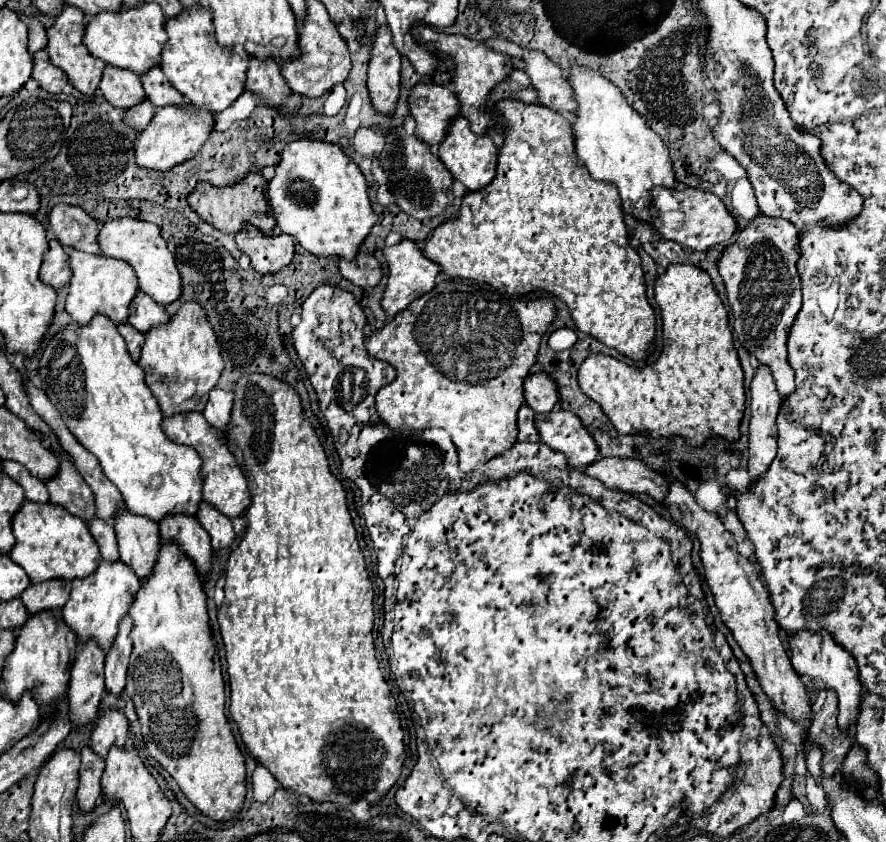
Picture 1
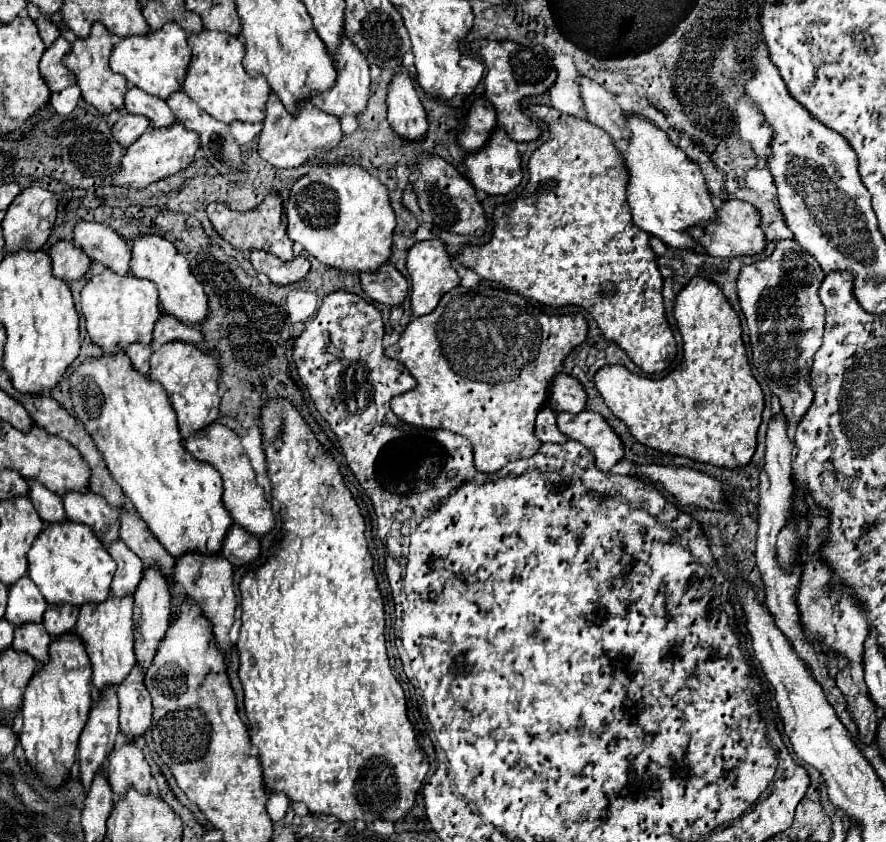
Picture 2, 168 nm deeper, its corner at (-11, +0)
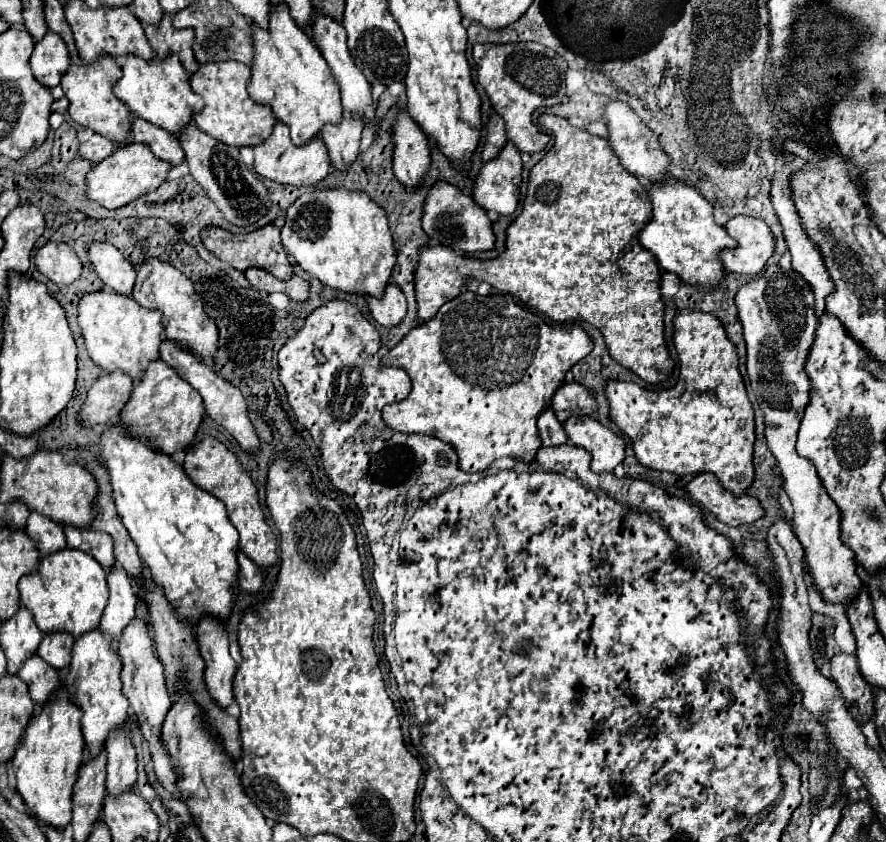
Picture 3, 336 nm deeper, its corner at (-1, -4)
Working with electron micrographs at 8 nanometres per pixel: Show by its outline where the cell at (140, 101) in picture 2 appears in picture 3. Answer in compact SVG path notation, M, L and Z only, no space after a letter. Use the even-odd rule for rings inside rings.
M132 118L132 126L130 126L132 134L134 134L134 140L136 142L144 142L152 148L152 152L156 156L160 156L162 160L168 160L170 164L180 164L184 160L184 152L180 148L180 142L174 134L170 134L168 130L156 126L156 124L150 124L146 120L140 120L140 118Z

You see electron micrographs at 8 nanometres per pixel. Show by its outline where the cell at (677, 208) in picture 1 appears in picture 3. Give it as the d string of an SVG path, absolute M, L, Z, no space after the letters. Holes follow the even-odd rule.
M734 216L724 228L738 242L736 248L720 252L726 272L758 274L774 252L774 236L766 222L752 216Z

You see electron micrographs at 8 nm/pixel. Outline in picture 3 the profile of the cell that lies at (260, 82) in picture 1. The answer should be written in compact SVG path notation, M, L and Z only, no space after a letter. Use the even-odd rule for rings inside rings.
M280 120L274 124L272 134L260 142L258 146L254 146L254 170L256 174L274 180L278 184L294 184L294 186L310 186L318 180L322 180L324 176L330 174L330 156L328 156L328 148L324 146L322 138L312 138L308 144L304 146L294 146L290 136L288 136L288 126L282 124Z

